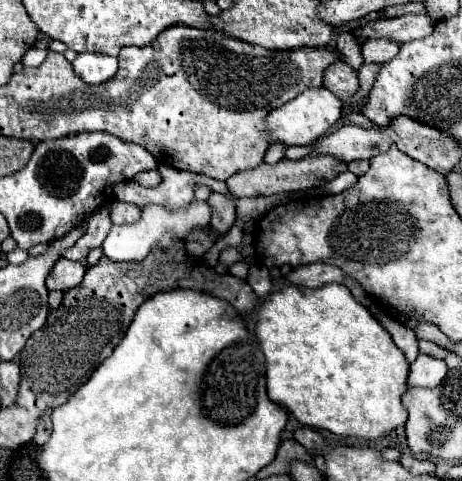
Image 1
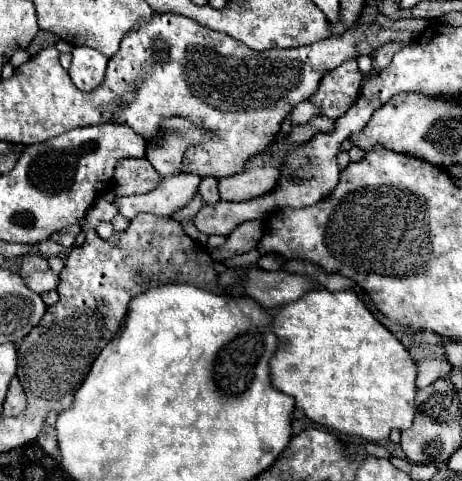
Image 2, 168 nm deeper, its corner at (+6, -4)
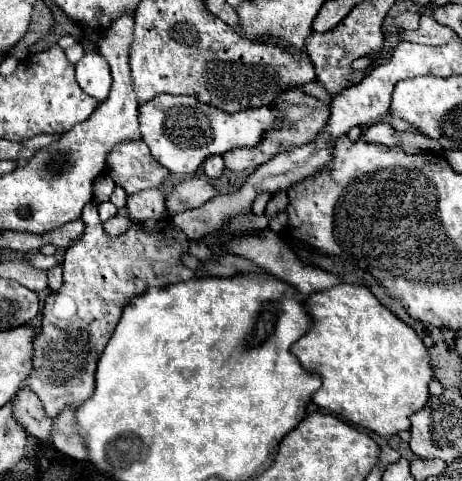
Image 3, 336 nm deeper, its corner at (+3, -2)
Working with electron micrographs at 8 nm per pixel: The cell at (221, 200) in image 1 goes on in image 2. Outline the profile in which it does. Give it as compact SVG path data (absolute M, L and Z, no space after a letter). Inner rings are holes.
M204 177L204 179L200 181L200 189L198 189L198 191L200 191L204 203L216 203L216 201L220 201L216 185L218 185L218 181L216 181L214 177Z

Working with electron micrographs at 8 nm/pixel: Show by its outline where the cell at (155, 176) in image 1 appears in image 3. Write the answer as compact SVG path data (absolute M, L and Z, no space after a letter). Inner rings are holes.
M129 141L113 149L107 157L107 175L129 195L157 187L169 177L143 141Z

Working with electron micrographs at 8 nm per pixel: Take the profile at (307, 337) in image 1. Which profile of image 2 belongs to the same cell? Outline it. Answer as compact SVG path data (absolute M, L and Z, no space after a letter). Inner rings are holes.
M326 289L308 291L296 303L278 309L272 331L282 341L282 347L270 361L272 385L294 397L296 407L302 409L306 417L328 429L368 441L382 441L388 439L392 429L406 431L412 427L416 413L416 363L410 359L406 347L402 347L402 343L368 311L352 289L334 293Z

